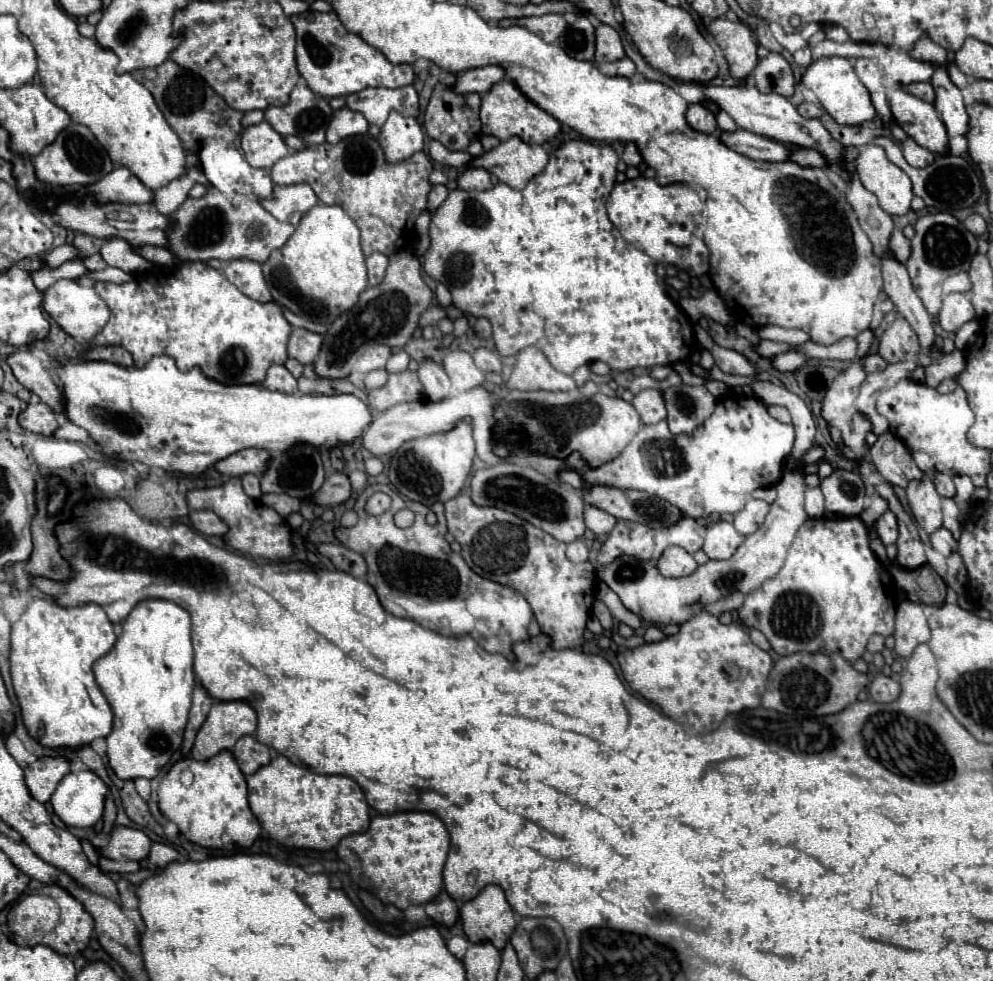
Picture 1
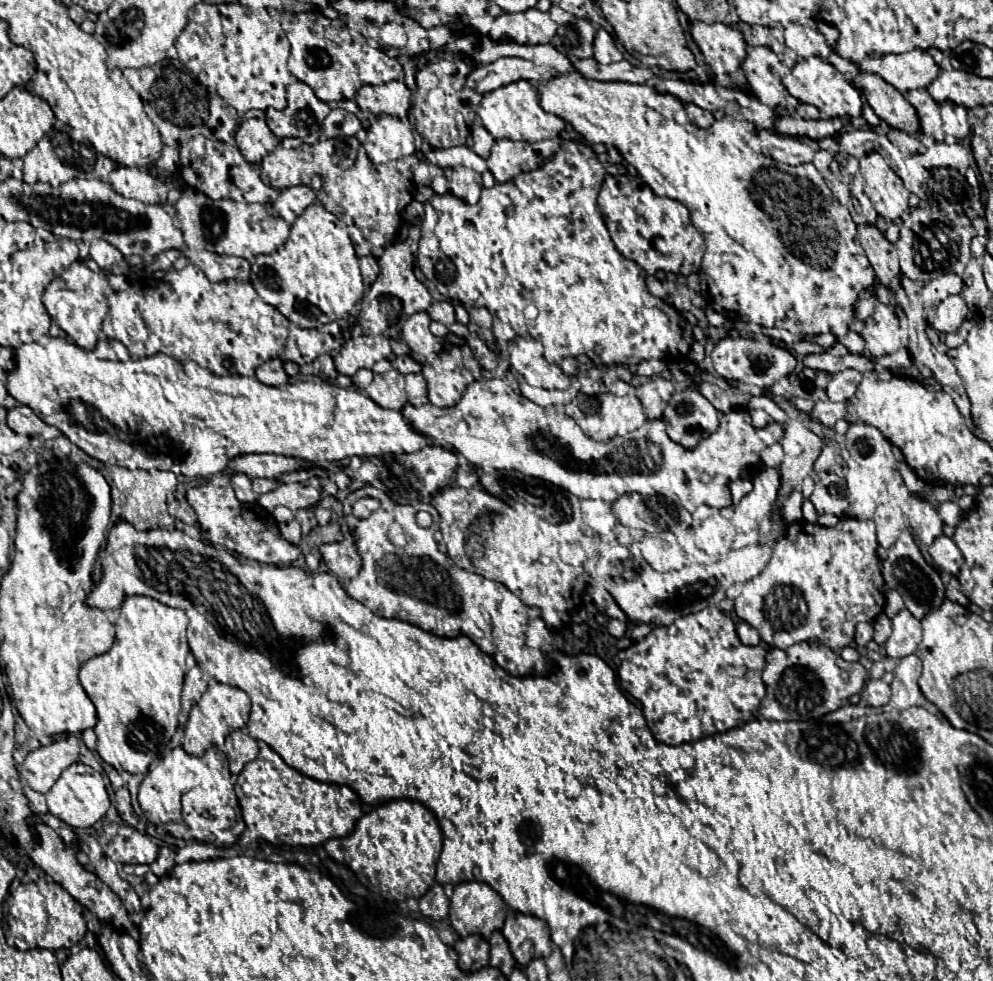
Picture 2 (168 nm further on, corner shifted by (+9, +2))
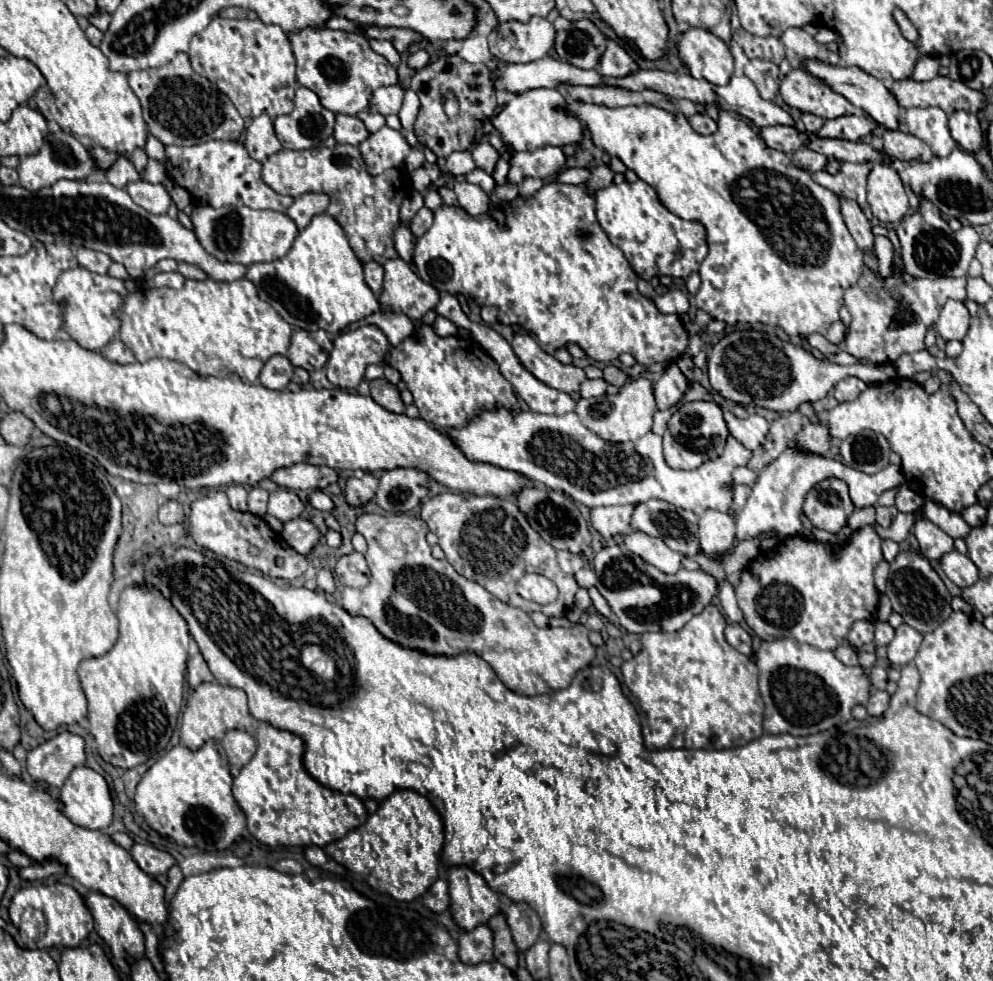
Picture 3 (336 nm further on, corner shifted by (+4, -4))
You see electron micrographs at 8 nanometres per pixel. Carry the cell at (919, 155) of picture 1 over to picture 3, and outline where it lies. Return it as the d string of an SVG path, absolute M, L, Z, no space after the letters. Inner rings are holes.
M885 131L883 133L883 149L887 155L897 159L921 159L929 161L933 157L933 151L915 135L903 133L903 131Z

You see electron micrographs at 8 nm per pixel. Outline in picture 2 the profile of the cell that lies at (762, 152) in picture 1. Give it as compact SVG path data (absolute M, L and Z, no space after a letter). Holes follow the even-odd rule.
M760 129L754 137L750 137L750 147L764 157L772 157L784 165L800 165L810 163L814 151L798 139L792 137L778 137L778 133Z

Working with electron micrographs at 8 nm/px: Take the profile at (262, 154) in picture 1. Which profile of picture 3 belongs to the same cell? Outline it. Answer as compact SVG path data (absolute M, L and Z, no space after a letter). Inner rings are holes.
M261 115L261 117L255 117L253 123L249 125L247 129L247 137L245 137L245 147L249 151L249 155L255 159L255 161L265 161L269 155L281 151L281 143L279 139L275 137L275 131L273 131L273 123L267 115Z

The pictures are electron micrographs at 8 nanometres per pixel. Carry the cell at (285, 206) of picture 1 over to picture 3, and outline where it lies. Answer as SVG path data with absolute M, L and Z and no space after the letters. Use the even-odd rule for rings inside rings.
M305 193L305 195L295 197L293 205L285 213L297 225L297 229L301 231L303 227L309 225L309 221L315 215L325 213L327 205L329 205L329 197L325 193Z

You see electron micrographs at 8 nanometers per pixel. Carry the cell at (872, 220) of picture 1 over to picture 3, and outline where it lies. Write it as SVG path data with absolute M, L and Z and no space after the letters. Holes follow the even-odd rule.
M843 163L837 175L829 175L827 171L819 171L813 175L813 179L823 185L825 189L833 191L835 195L843 195L843 199L853 199L859 203L859 207L867 207L865 197L865 185L867 175L871 171L871 163Z

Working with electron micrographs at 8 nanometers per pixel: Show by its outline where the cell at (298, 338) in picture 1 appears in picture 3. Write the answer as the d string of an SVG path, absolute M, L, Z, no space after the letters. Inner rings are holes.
M297 329L291 337L291 347L287 351L287 359L295 367L303 367L307 371L321 369L327 363L329 352L333 347L332 339L322 329L314 333L307 333Z

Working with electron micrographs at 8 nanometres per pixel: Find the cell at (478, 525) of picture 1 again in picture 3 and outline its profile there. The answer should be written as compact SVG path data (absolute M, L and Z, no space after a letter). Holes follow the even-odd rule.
M449 491L423 501L421 519L439 537L439 545L455 571L479 583L503 603L519 607L527 613L541 611L547 617L561 617L573 607L575 593L579 589L575 577L561 571L557 565L557 551L527 523L513 499ZM525 573L539 573L551 579L559 587L559 599L549 605L519 599L519 595L515 595L515 583Z

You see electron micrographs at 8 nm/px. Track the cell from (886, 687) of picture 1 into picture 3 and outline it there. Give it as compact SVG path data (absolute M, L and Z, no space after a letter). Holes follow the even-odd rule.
M873 691L871 697L869 697L869 701L867 701L867 705L865 705L867 713L869 713L869 715L875 715L875 717L883 715L885 709L889 707L889 699L891 699L891 697L889 697L887 691Z

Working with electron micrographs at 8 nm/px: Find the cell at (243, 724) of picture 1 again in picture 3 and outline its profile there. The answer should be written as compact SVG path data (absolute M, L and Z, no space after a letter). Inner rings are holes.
M201 683L195 691L191 691L191 697L187 701L187 709L183 713L181 723L181 743L197 751L207 741L221 741L223 735L231 729L249 731L253 725L253 717L247 707L247 695L237 687L223 687L219 683Z

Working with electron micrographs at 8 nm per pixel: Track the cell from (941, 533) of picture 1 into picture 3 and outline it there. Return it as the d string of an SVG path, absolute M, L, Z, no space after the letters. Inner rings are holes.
M955 549L941 557L941 569L961 589L969 587L969 585L973 585L977 581L975 563L967 555L963 555L963 553L955 551Z

